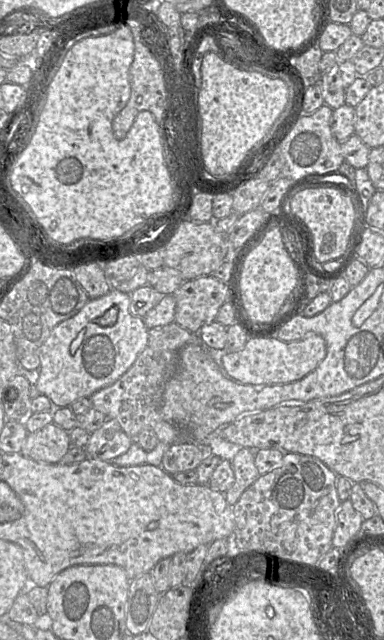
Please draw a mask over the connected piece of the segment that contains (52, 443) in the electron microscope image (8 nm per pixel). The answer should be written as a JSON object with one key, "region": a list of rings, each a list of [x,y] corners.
{"region":[[[54,423],[47,424],[28,433],[20,453],[41,463],[58,464],[71,447],[68,432]]]}

